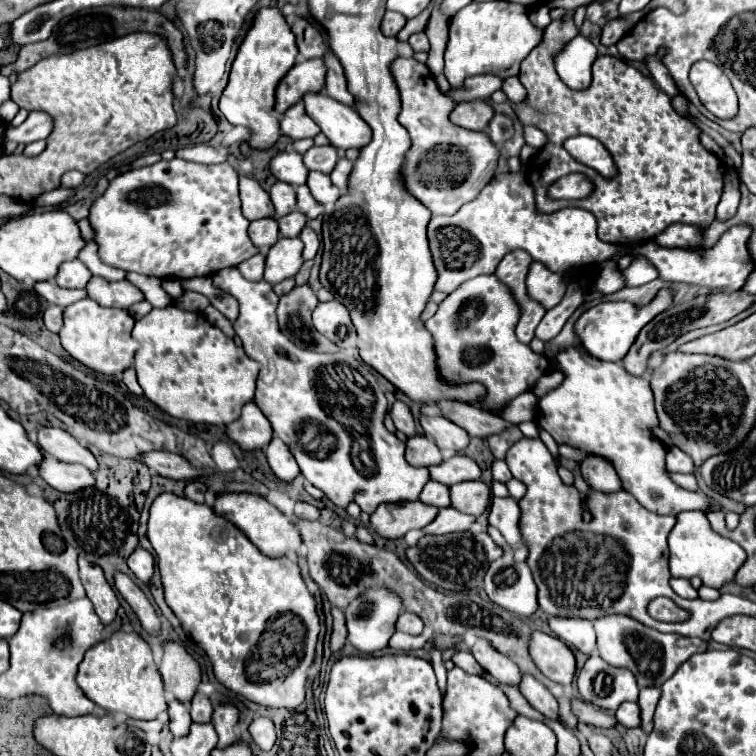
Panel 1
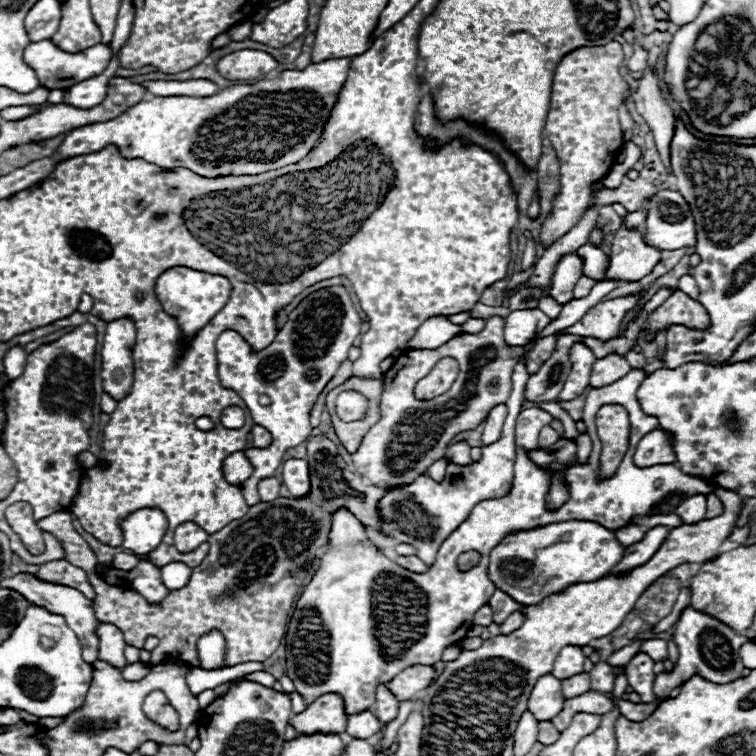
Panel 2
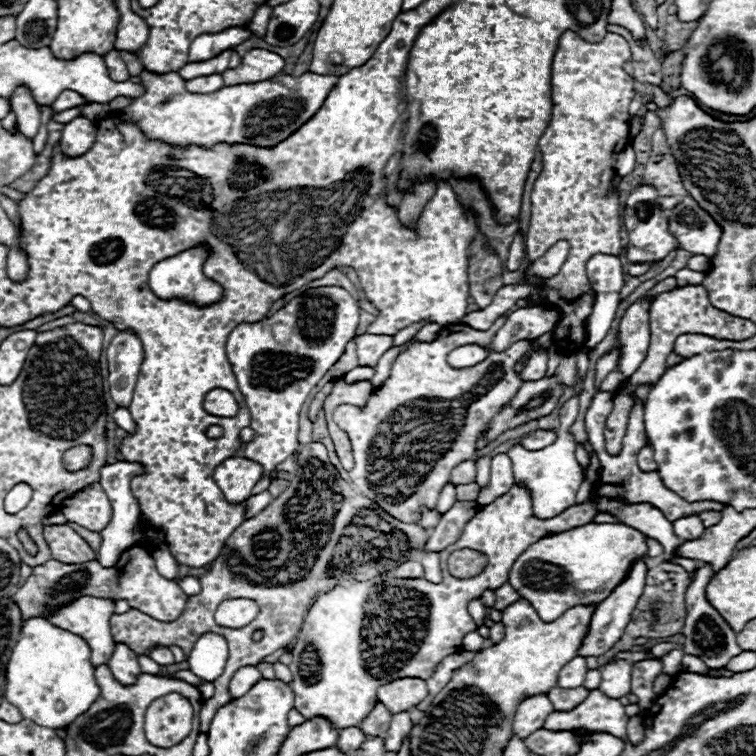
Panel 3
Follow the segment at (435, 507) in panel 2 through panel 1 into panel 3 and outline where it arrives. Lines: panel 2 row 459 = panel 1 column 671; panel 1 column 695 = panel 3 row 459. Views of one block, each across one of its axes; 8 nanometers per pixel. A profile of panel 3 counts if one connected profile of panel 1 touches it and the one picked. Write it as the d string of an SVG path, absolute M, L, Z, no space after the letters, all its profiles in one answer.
M496 454L492 456L492 466L490 466L490 480L488 486L480 488L478 492L478 506L490 504L490 500L496 500L498 496L506 494L514 484L514 472L512 472L512 462L508 454Z

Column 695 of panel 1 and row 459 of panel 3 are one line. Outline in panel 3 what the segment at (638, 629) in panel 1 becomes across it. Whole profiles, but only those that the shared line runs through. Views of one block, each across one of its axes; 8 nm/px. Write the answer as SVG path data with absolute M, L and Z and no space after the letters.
M646 444L640 452L638 452L638 466L642 468L642 472L652 472L658 468L658 464L654 462L654 454L652 454L652 446Z

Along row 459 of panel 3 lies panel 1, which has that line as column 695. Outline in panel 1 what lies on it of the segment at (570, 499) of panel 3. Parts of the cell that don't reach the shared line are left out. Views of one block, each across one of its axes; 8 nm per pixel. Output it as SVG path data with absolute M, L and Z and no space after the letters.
M690 510L690 512L680 512L676 516L676 526L672 528L668 536L668 546L670 546L670 574L674 578L692 578L698 576L706 586L720 588L722 584L734 580L736 570L740 568L744 560L744 550L716 532L712 532L706 514L700 510Z

